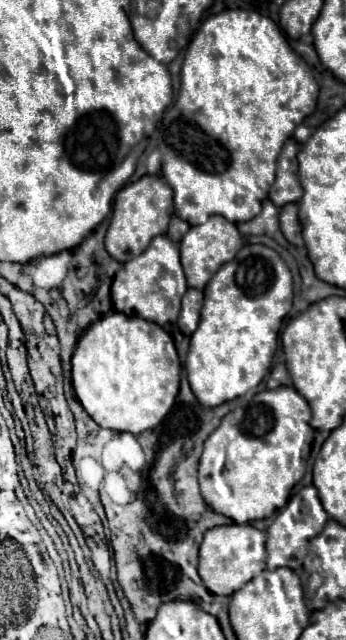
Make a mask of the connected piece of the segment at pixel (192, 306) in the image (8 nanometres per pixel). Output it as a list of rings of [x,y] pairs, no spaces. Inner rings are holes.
[[[188,288],[186,294],[182,296],[182,310],[180,310],[180,316],[178,316],[178,326],[186,336],[190,336],[196,330],[202,300],[204,300],[202,290],[196,290],[196,288]]]

